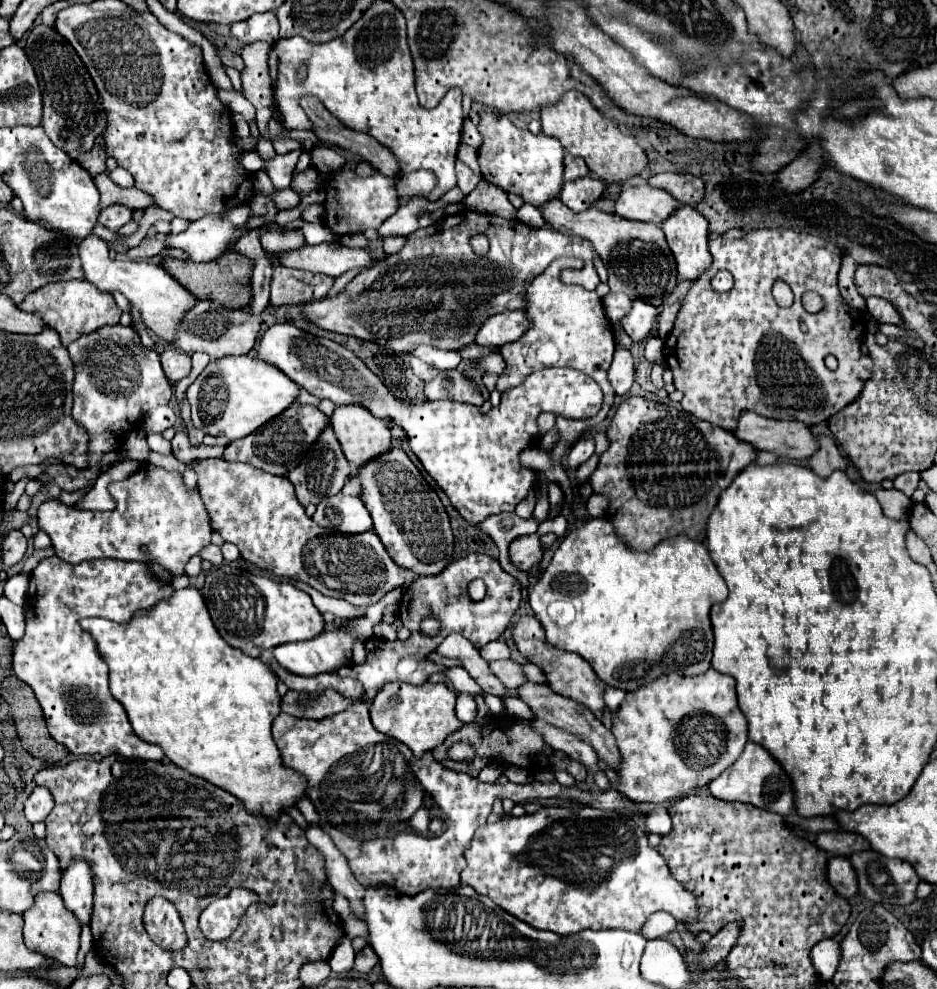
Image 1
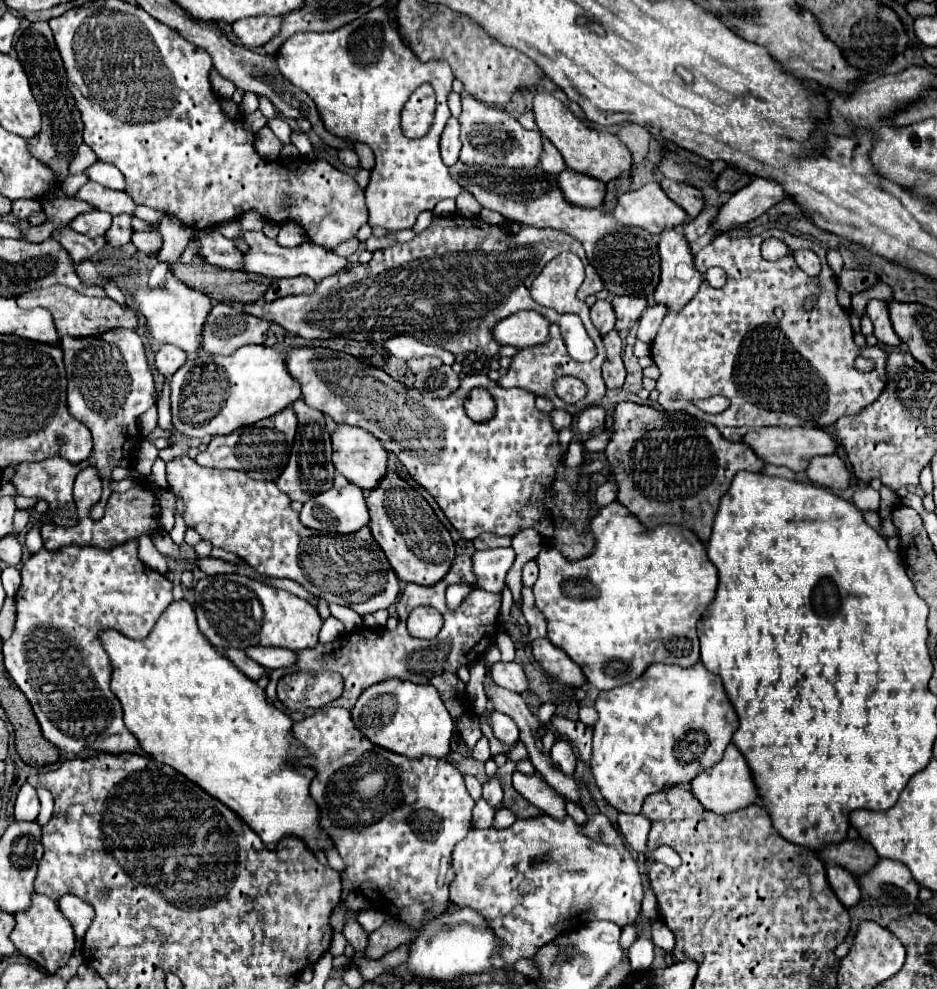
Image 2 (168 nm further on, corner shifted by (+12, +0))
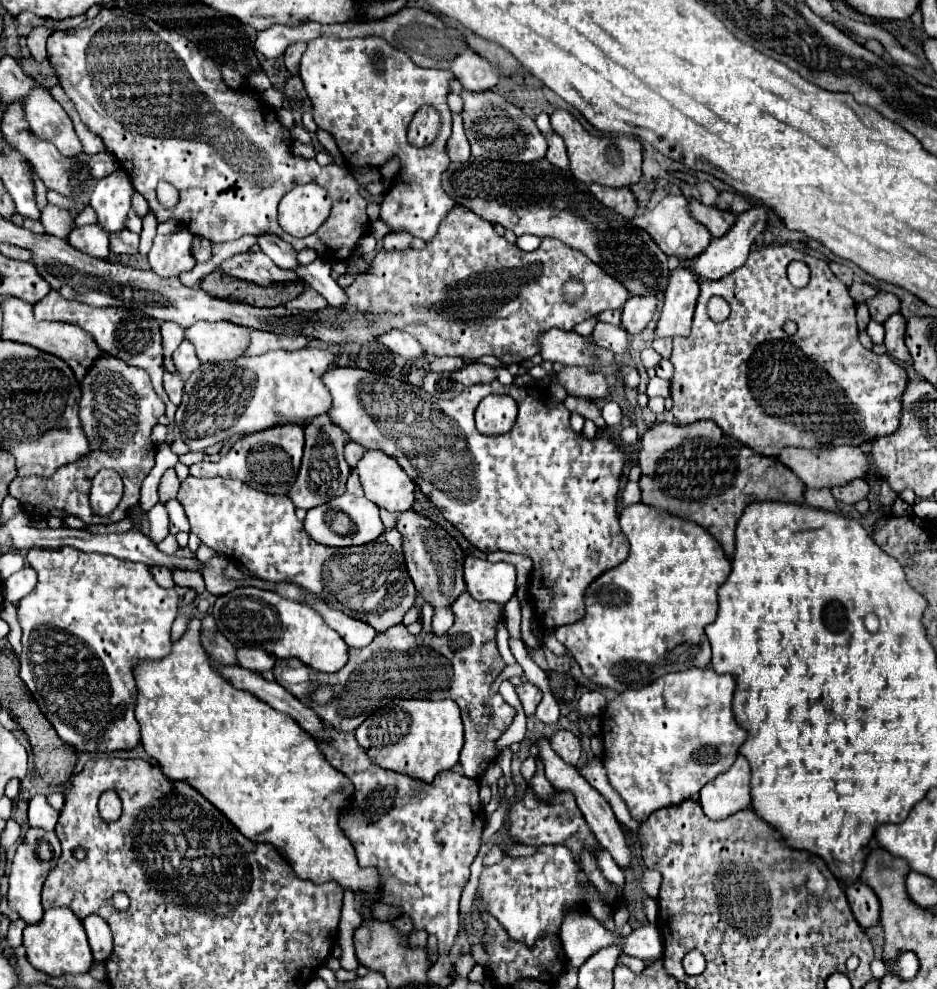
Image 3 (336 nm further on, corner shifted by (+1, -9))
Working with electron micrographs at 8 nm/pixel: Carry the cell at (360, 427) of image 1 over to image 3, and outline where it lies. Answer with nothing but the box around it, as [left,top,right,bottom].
[354,450,416,514]

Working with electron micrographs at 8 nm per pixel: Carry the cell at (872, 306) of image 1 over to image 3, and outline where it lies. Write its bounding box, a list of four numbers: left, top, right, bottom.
[884,314,910,362]

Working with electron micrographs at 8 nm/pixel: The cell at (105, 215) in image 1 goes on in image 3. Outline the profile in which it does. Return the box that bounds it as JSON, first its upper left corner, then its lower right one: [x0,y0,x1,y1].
[68,224,110,260]

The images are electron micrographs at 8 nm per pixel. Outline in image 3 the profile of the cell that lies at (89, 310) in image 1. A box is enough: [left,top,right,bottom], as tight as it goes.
[34,290,168,400]

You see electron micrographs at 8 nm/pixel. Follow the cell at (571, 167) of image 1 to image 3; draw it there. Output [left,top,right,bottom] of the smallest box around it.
[546,132,568,170]

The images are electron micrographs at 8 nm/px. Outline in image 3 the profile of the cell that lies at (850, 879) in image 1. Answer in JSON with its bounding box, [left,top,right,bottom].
[846,882,880,928]

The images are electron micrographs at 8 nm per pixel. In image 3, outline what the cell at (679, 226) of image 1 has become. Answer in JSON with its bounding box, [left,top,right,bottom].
[656,268,700,338]

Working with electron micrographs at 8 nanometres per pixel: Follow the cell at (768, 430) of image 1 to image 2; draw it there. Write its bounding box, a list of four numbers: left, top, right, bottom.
[743,427,837,471]

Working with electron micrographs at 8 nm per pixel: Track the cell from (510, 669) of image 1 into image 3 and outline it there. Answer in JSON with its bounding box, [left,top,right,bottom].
[516,682,542,716]

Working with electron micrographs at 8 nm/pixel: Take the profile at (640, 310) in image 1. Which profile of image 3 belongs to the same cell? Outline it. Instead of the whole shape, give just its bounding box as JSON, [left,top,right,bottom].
[622,296,656,334]

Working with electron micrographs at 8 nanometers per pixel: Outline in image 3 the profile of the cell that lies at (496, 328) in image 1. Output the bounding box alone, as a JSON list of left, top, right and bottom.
[540,330,596,366]

